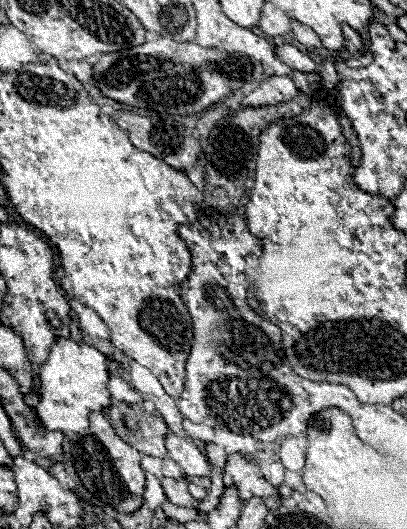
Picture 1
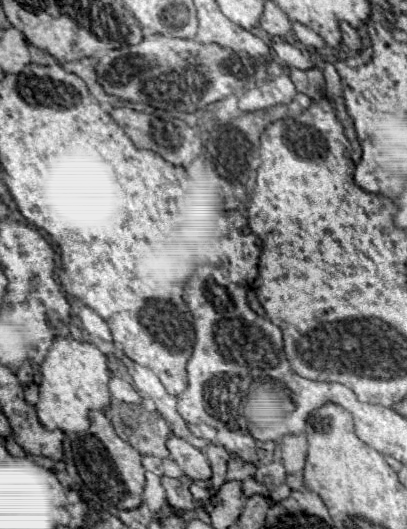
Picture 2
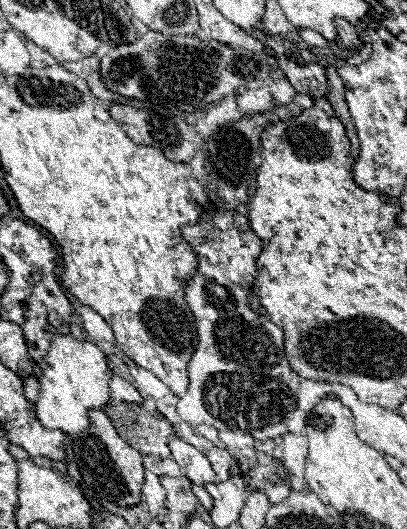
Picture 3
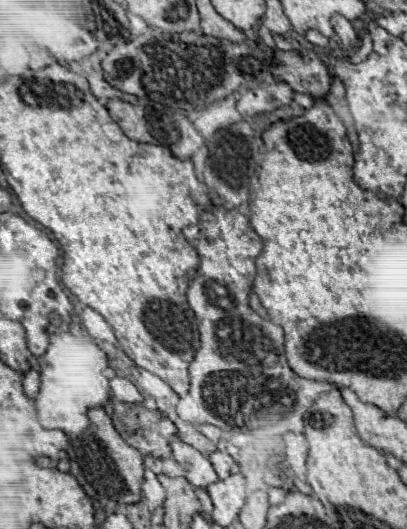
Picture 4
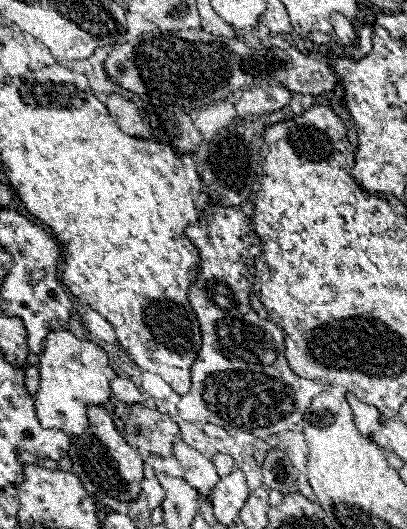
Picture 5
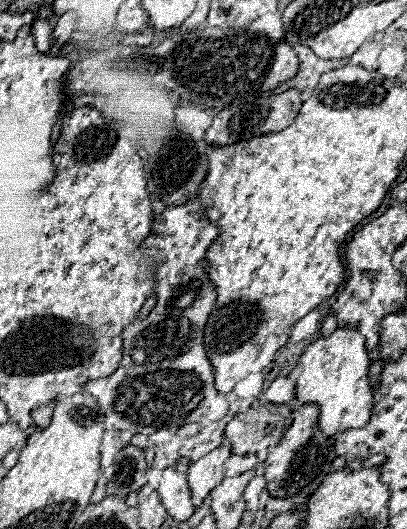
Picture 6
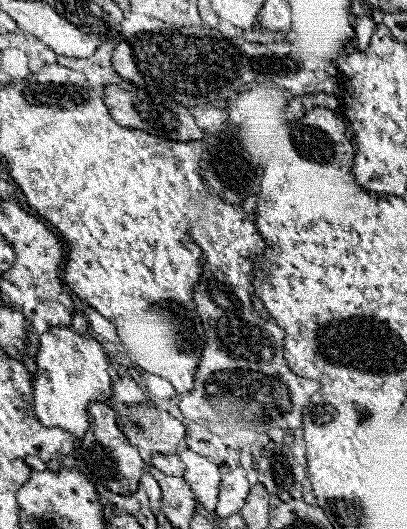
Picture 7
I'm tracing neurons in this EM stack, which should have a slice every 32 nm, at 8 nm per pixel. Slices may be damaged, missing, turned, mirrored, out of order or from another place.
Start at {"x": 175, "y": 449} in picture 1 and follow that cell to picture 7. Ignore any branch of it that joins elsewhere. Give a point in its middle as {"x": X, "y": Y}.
{"x": 201, "y": 475}

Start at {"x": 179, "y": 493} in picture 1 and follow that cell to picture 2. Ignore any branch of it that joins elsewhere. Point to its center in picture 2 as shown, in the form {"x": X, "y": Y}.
{"x": 178, "y": 490}

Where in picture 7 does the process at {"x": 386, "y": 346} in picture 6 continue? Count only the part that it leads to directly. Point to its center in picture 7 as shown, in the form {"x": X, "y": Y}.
{"x": 8, "y": 326}

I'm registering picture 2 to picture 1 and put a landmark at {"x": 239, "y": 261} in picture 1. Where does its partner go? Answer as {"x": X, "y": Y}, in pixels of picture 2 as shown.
{"x": 239, "y": 261}

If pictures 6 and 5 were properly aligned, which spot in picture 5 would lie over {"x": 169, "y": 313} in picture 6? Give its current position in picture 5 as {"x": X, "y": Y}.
{"x": 237, "y": 313}

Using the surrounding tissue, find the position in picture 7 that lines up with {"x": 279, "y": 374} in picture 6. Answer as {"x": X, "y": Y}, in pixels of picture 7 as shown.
{"x": 127, "y": 374}

